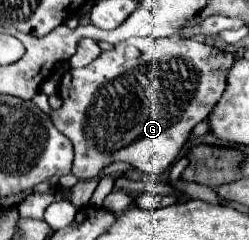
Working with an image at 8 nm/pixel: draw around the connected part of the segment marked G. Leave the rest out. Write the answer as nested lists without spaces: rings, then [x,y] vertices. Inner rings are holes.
[[[169,36],[169,38],[131,38],[127,42],[121,42],[117,44],[113,50],[109,52],[101,52],[91,64],[87,64],[85,68],[71,68],[69,70],[69,76],[67,72],[63,74],[63,80],[59,84],[59,96],[63,100],[63,106],[59,110],[53,110],[51,114],[51,120],[55,124],[55,128],[59,132],[63,132],[71,142],[73,142],[73,148],[75,148],[75,162],[73,162],[73,174],[79,178],[79,180],[87,180],[87,178],[95,178],[99,174],[101,168],[105,168],[107,164],[111,164],[113,160],[117,162],[127,162],[139,170],[143,170],[145,174],[149,176],[161,176],[177,158],[177,154],[181,152],[183,144],[187,142],[191,130],[211,114],[211,110],[215,108],[215,104],[221,100],[223,92],[225,92],[225,84],[227,84],[227,70],[233,66],[233,56],[219,50],[217,46],[211,46],[211,44],[203,44],[203,42],[197,42],[197,40],[191,40],[191,38],[181,38],[181,36]]]

